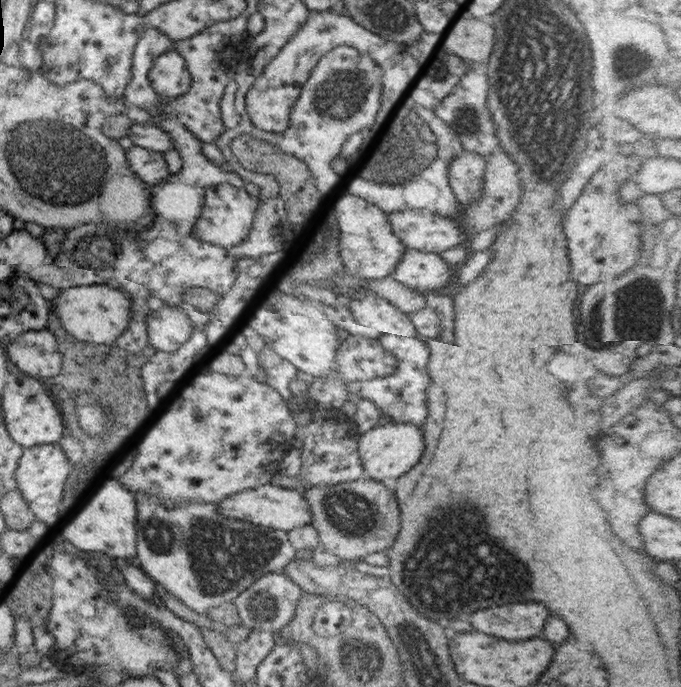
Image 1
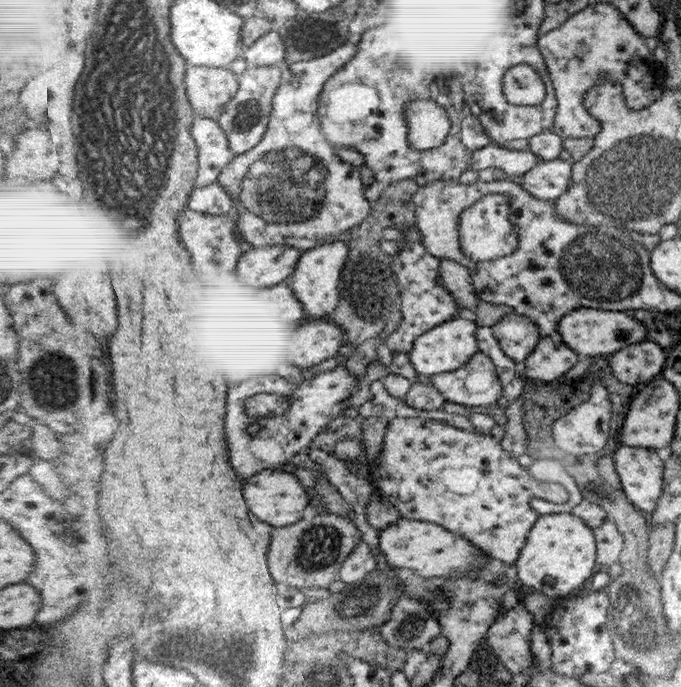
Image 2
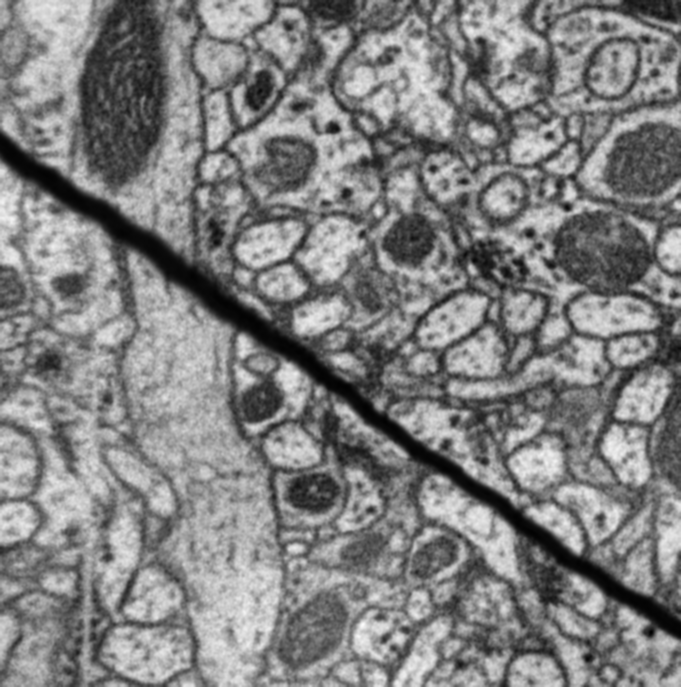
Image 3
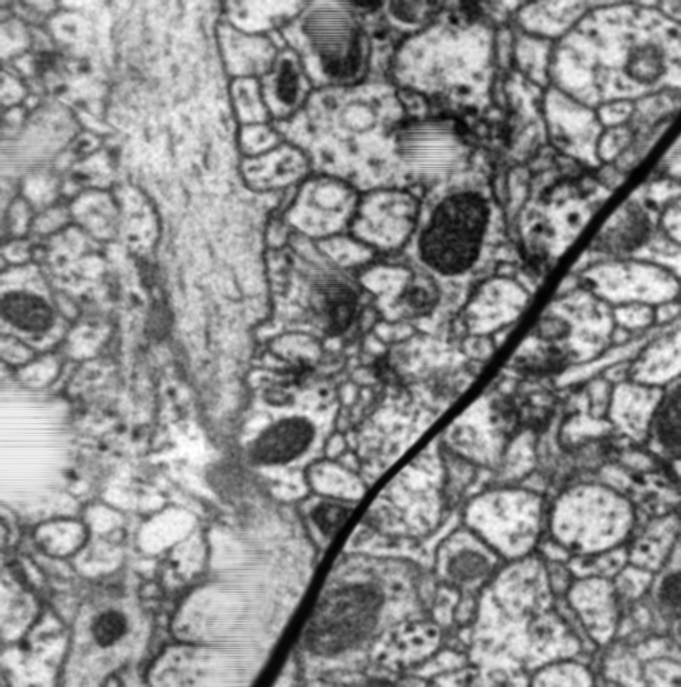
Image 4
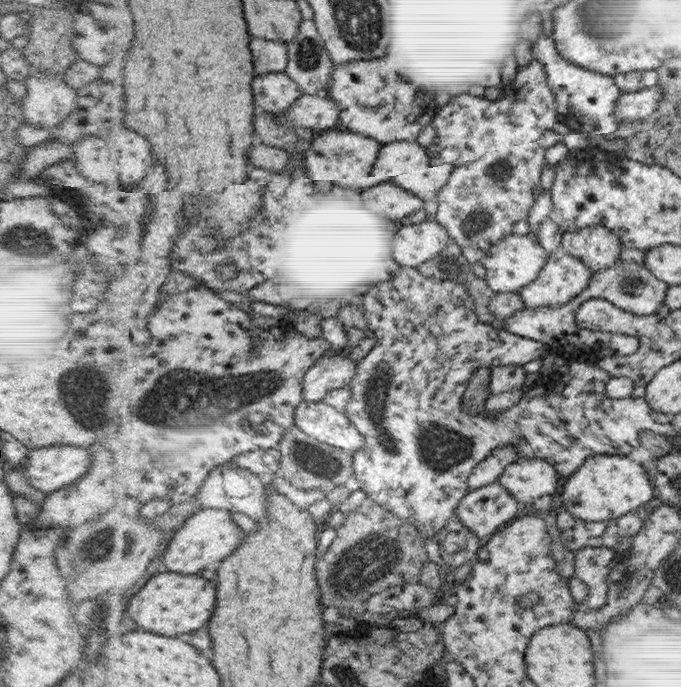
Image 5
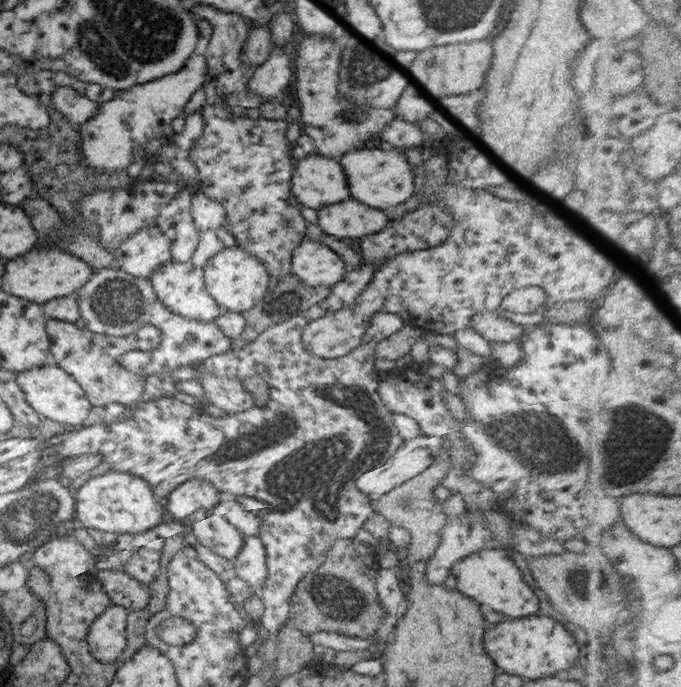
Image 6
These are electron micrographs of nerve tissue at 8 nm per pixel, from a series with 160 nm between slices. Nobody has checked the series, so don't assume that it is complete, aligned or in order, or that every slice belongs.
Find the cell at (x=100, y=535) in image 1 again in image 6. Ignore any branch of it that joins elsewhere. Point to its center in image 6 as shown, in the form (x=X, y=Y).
(x=118, y=503)

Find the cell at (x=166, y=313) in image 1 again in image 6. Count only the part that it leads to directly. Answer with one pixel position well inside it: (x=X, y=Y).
(x=147, y=249)

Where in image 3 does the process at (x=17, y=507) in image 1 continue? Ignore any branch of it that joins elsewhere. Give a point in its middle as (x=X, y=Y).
(x=639, y=582)

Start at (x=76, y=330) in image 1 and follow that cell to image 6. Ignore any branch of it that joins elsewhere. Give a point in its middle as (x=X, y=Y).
(x=40, y=275)

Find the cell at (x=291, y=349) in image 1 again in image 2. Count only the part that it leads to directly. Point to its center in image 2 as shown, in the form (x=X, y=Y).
(x=318, y=401)

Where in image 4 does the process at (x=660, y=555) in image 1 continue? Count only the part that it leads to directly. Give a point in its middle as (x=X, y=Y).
(x=60, y=538)

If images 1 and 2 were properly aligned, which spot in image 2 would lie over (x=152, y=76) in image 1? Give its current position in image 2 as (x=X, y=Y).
(x=536, y=94)

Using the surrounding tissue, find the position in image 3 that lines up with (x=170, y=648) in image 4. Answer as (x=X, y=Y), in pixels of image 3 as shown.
(x=121, y=623)

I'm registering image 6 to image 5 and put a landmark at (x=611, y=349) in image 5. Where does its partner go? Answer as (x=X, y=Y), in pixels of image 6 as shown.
(x=131, y=372)

